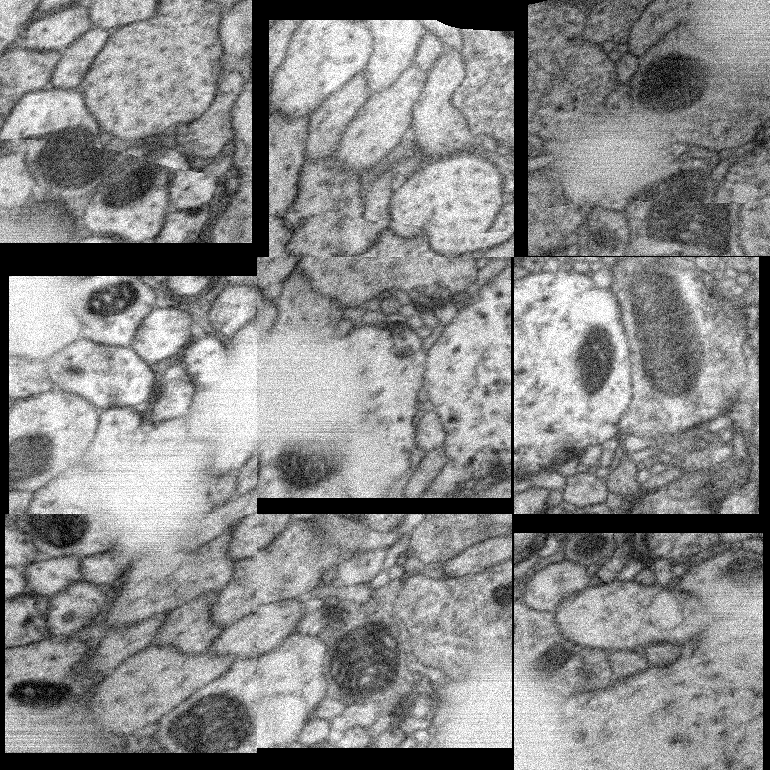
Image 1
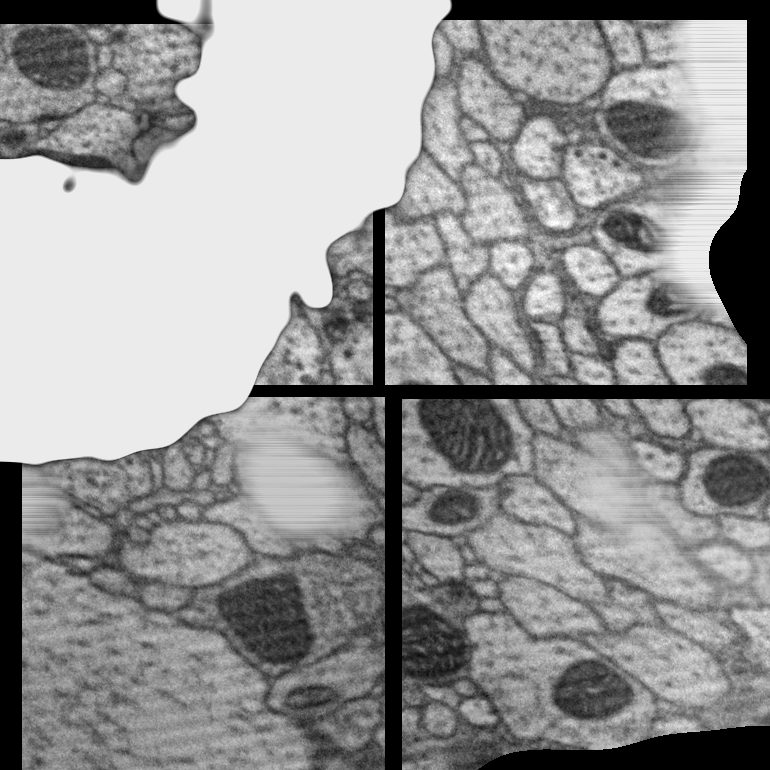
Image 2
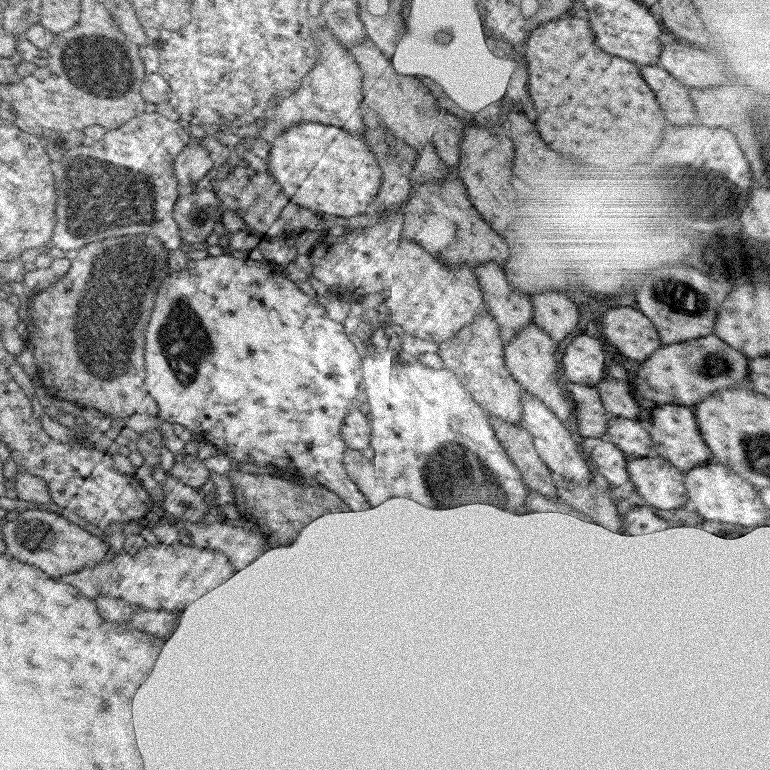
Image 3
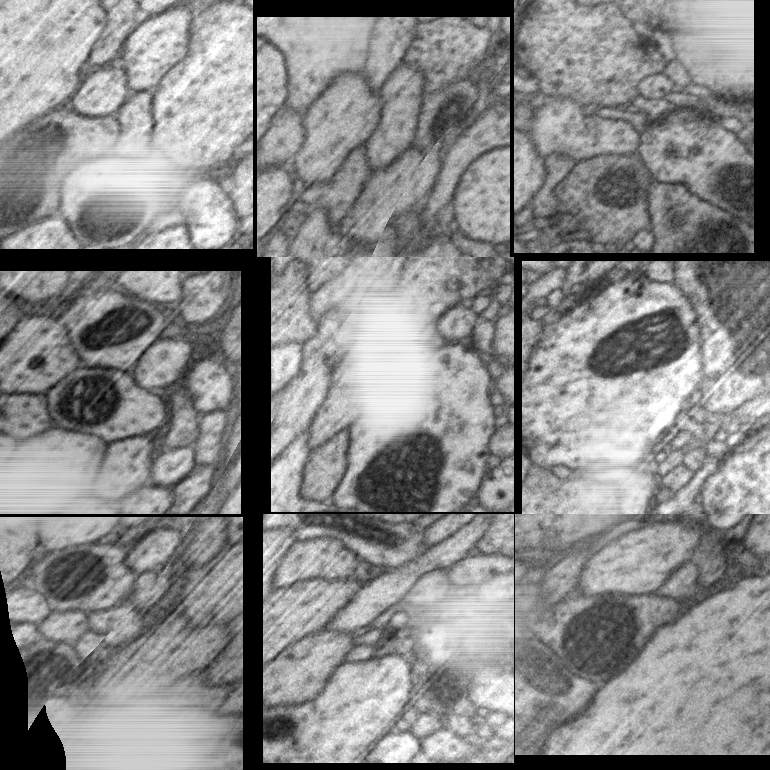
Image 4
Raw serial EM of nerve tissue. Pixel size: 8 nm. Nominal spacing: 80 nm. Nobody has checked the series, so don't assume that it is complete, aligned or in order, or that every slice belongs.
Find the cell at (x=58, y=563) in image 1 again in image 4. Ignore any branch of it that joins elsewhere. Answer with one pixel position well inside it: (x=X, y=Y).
(x=67, y=626)

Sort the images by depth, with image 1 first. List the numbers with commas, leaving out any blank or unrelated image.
1, 3, 2, 4

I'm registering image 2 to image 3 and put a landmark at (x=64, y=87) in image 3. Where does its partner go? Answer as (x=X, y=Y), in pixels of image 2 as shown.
(x=18, y=80)

